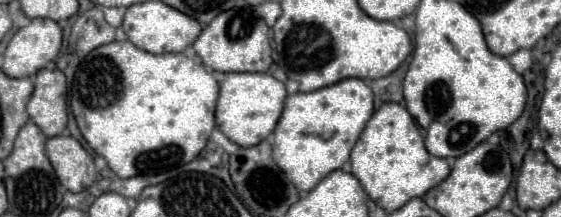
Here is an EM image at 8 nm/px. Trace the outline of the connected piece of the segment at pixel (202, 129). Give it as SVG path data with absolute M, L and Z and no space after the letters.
M130 40L110 42L92 50L78 66L70 90L70 108L84 140L120 178L158 174L192 162L204 150L214 130L216 100L218 82L206 66L184 54L144 52Z

